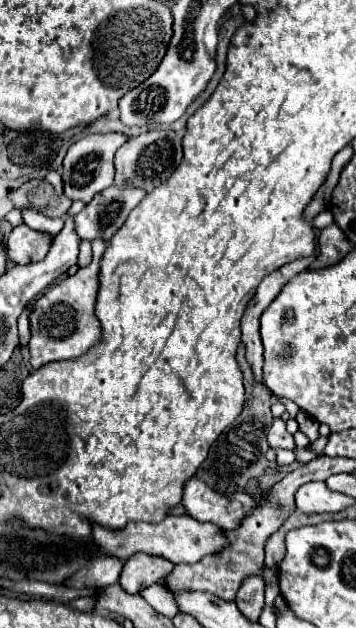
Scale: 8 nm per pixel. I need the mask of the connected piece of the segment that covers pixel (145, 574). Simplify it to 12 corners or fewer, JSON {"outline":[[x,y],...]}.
{"outline":[[134,554],[134,594],[160,582],[172,562]]}

